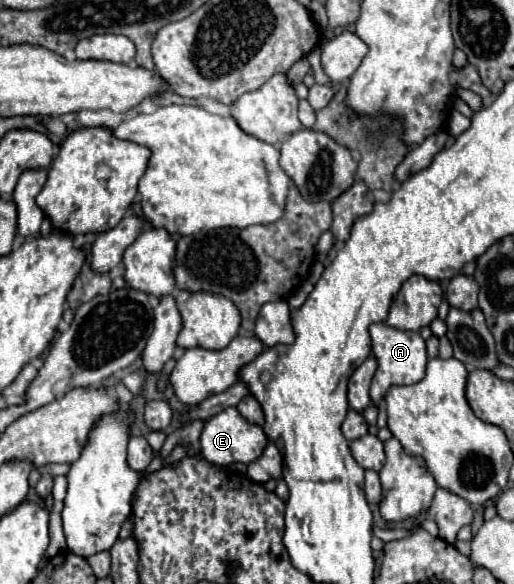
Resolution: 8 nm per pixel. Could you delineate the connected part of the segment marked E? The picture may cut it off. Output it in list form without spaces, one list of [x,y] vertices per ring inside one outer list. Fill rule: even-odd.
[[[226,408],[224,412],[206,420],[200,436],[200,450],[208,462],[218,466],[230,466],[234,462],[250,464],[262,454],[262,450],[266,448],[266,442],[268,438],[262,426],[250,426],[250,422],[246,422],[246,418],[242,418],[242,414],[238,414],[236,408]]]

